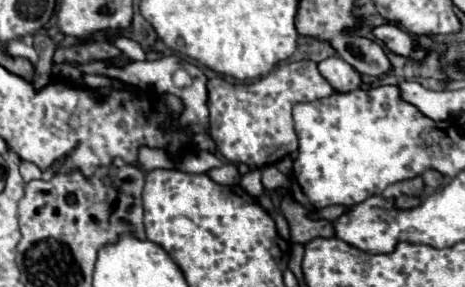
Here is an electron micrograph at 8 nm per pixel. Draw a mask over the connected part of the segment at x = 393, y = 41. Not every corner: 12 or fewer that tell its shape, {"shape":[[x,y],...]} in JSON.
{"shape":[[379,25],[373,35],[393,53],[421,59],[411,51],[411,35],[397,25]]}

